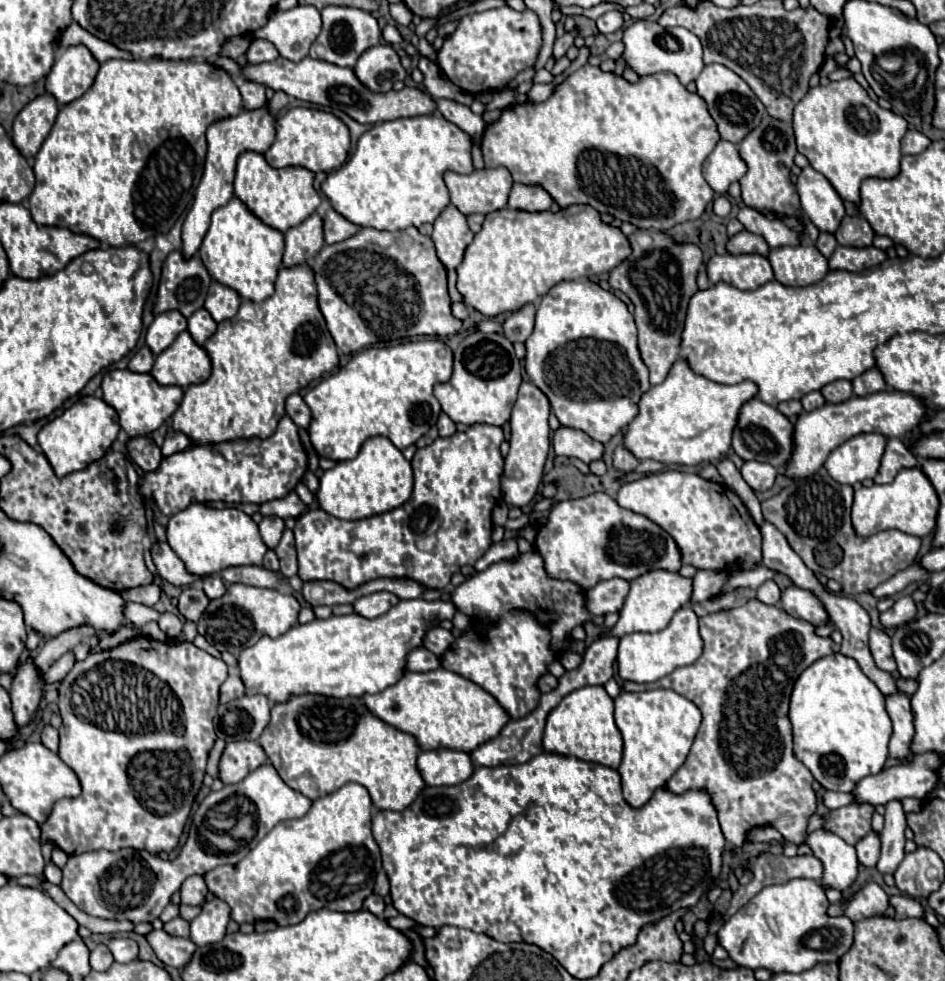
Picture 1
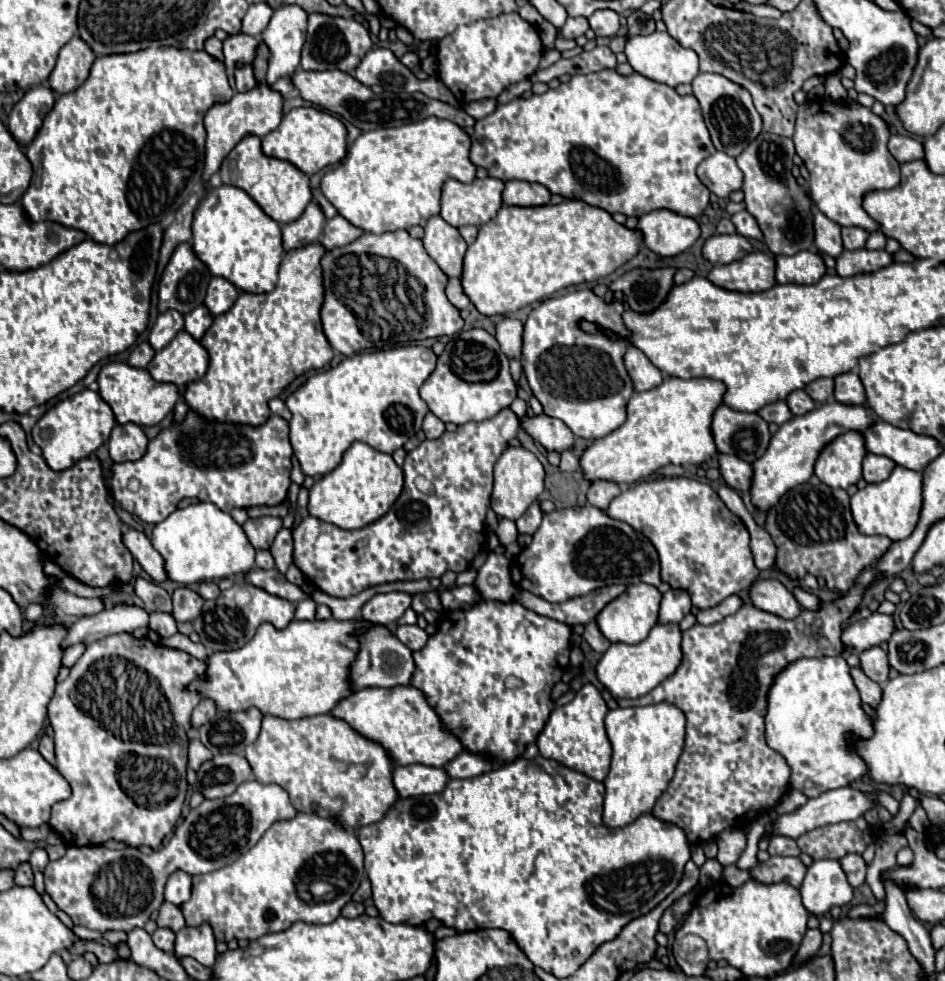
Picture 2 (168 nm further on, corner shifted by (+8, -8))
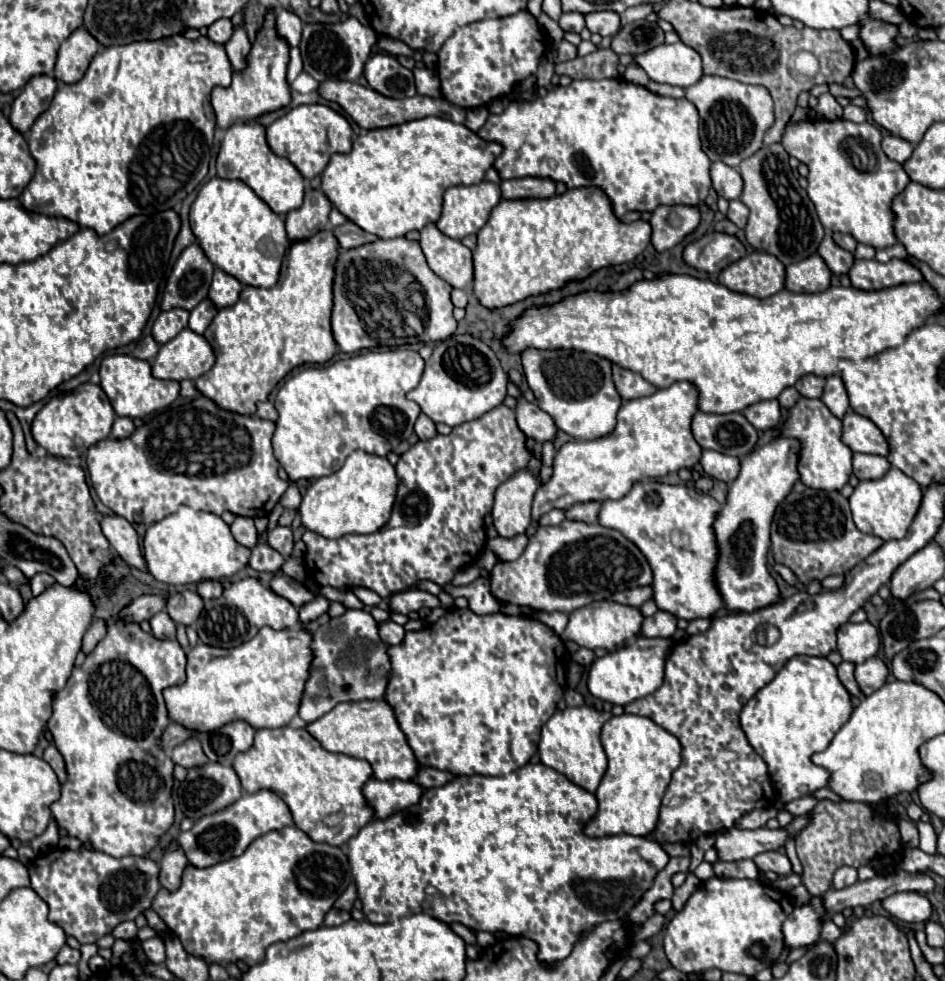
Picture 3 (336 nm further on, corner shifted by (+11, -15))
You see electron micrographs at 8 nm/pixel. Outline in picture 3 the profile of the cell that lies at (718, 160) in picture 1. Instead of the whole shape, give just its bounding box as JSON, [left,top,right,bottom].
[711,162,743,200]

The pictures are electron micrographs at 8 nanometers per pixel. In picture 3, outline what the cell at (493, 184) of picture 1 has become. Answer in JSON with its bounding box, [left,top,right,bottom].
[437,180,501,240]

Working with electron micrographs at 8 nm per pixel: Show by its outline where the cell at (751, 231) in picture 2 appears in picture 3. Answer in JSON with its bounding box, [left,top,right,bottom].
[727,200,749,228]

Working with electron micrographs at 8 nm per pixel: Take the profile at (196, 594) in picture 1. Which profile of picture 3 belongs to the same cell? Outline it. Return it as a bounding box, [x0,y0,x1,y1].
[165,590,203,626]

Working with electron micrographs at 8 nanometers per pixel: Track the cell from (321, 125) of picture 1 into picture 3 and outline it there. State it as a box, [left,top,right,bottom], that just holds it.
[267,104,353,180]

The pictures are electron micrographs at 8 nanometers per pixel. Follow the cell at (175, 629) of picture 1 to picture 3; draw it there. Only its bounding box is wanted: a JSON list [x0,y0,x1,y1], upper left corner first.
[151,612,175,640]

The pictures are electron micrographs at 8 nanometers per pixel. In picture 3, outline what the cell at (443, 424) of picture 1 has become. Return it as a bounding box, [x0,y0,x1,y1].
[415,414,437,440]

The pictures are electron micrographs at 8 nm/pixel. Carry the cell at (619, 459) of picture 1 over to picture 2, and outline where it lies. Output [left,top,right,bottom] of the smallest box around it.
[588,479,622,511]

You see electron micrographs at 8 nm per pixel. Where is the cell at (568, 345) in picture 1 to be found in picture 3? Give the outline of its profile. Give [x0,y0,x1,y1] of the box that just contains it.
[523,350,621,440]

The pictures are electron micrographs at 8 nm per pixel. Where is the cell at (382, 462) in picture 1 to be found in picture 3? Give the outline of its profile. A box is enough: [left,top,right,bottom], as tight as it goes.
[299,450,397,538]

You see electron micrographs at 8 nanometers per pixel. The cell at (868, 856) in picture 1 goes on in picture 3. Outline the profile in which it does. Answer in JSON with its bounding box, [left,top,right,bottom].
[833,866,857,890]

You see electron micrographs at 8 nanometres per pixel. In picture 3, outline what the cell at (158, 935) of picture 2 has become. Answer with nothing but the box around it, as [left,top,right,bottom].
[141,938,165,964]

